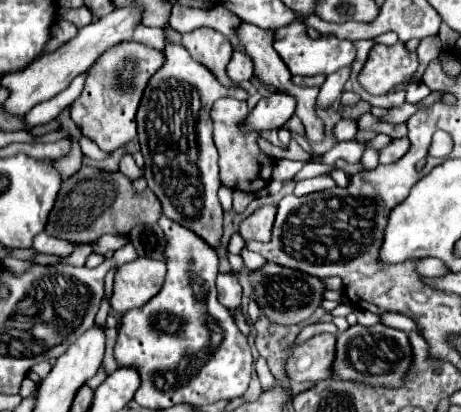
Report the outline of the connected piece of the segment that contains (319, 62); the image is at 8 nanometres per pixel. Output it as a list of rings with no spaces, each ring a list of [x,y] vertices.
[[[294,22],[290,26],[276,30],[274,50],[284,60],[288,70],[292,74],[300,74],[300,76],[316,76],[316,74],[330,76],[330,74],[338,72],[340,68],[350,66],[354,62],[354,56],[356,56],[356,50],[354,50],[350,40],[338,40],[338,38],[316,38],[316,40],[312,40],[306,34],[306,26],[300,22]]]

